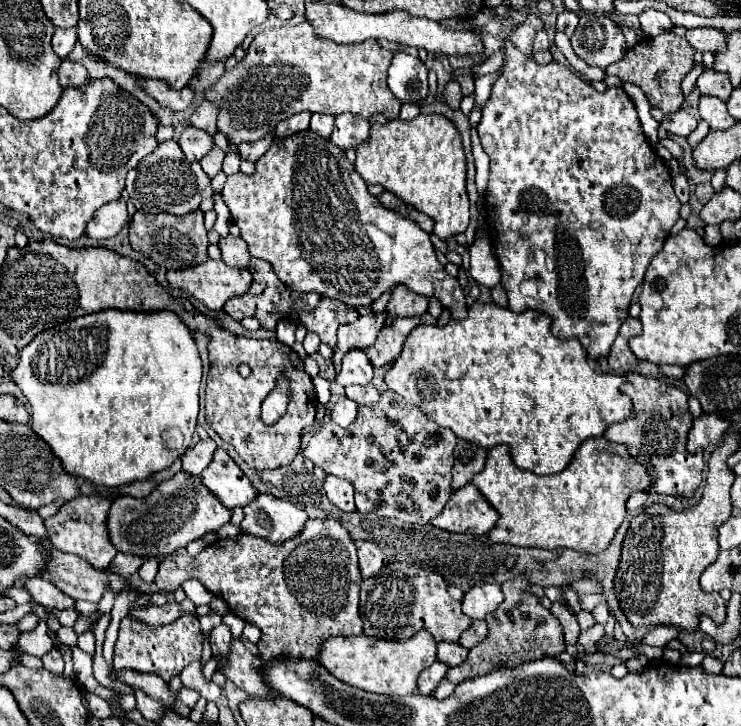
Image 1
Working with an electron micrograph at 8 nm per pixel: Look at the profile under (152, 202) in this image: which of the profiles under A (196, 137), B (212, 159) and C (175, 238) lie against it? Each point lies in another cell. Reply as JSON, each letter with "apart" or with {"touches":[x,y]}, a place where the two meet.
{"A":{"touches":[184,155]},"B":{"touches":[204,171]},"C":{"touches":[166,212]}}

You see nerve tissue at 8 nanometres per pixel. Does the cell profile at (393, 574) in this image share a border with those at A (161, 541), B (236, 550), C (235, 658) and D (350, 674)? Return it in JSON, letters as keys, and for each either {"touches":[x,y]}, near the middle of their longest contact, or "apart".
{"A":"apart","B":{"touches":[358,606]},"C":"apart","D":{"touches":[402,639]}}

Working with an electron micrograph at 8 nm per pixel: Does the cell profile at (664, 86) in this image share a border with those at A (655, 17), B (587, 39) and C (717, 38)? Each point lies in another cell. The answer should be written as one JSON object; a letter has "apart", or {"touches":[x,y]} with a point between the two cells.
{"A":{"touches":[657,35]},"B":{"touches":[617,60]},"C":{"touches":[689,44]}}

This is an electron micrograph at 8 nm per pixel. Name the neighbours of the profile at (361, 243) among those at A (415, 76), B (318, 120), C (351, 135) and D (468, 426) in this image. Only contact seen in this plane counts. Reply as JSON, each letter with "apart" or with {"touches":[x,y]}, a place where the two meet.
{"A":"apart","B":{"touches":[318,134]},"C":{"touches":[336,145]},"D":{"touches":[463,316]}}

